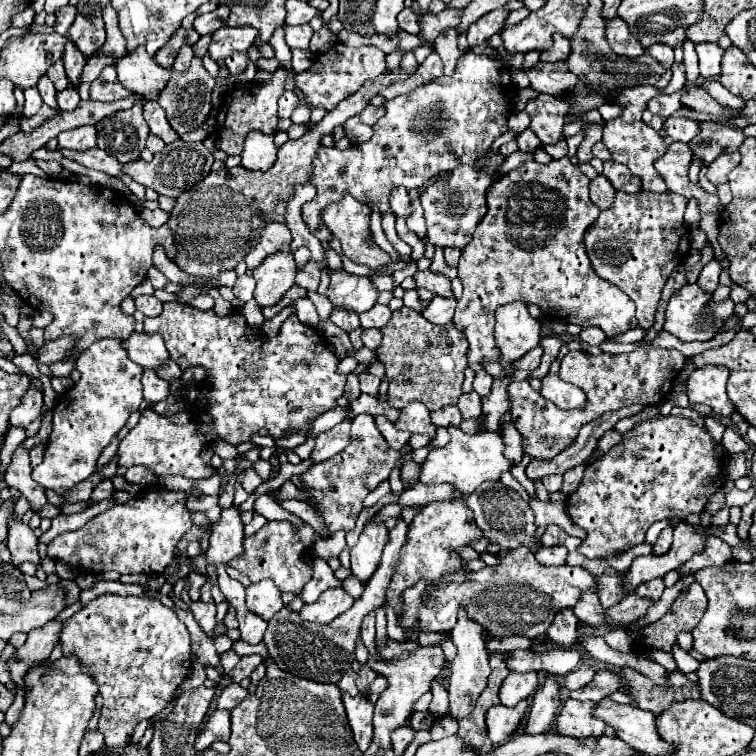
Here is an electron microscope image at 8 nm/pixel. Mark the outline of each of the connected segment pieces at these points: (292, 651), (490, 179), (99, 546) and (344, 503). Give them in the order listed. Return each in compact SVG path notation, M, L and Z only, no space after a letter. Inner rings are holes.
M400 519L398 525L390 531L390 541L384 547L378 569L374 571L362 597L356 599L356 603L352 605L350 611L338 615L334 621L330 621L326 625L320 625L320 623L310 623L310 621L300 619L300 615L296 611L292 611L290 607L282 607L268 621L268 629L264 633L264 643L268 647L268 653L272 655L272 659L276 661L276 665L282 671L288 671L292 675L298 675L302 679L312 679L318 683L338 683L338 679L342 677L342 671L346 671L346 667L352 667L350 663L354 659L354 643L356 643L356 637L360 631L362 617L366 613L370 613L372 609L378 609L384 603L386 587L388 587L392 571L398 563L402 543L406 543L406 531L408 531L408 525Z
M486 151L482 159L478 159L475 165L462 165L450 171L448 181L438 179L436 183L428 185L426 191L420 195L422 207L424 207L424 219L428 227L428 241L434 247L456 247L464 249L470 241L472 235L486 215L486 193L490 185L496 181L496 171L504 163L504 157L500 151Z
M146 487L136 497L132 497L124 505L114 505L112 509L92 517L82 529L72 533L58 535L48 545L48 555L52 559L60 559L68 563L72 569L88 571L88 573L102 573L102 571L118 571L118 573L164 573L166 565L174 561L174 547L180 537L192 527L190 513L186 509L186 493L184 491L170 491L164 487Z
M360 415L354 419L354 431L350 433L350 445L346 451L334 455L334 459L328 459L326 463L312 465L304 475L302 481L310 487L306 489L318 503L316 511L326 521L328 529L334 533L338 529L352 531L354 523L362 511L364 497L374 491L382 481L388 479L390 471L398 465L400 451L394 451L386 447L386 439L378 435L374 417Z

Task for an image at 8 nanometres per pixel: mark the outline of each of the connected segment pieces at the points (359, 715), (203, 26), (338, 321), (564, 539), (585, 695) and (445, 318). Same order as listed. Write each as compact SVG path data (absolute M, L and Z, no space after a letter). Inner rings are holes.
M342 693L342 703L346 707L348 721L350 721L354 739L358 743L358 749L366 751L370 747L370 743L372 743L372 731L374 731L372 715L374 715L374 705L364 695L350 697L346 693Z
M220 5L216 11L196 17L194 29L196 29L200 35L212 35L216 29L220 29L222 25L226 25L228 15L230 15L230 7L228 7L228 5Z
M332 311L330 319L332 319L334 325L338 325L340 329L344 329L346 333L354 331L356 327L360 327L360 323L358 323L358 315L354 315L354 313L350 313L350 315L342 315L342 311Z
M548 525L546 533L542 535L542 545L544 547L554 547L554 545L566 545L568 549L576 549L580 545L580 539L570 537L564 529L560 529L558 525ZM572 543L572 545L570 545Z
M600 669L600 671L596 671L590 685L586 685L586 687L582 687L578 691L572 691L570 697L578 699L578 701L594 701L594 703L598 703L598 699L618 691L620 687L622 687L622 679L620 679L618 673L612 673L608 669Z
M434 297L422 311L422 315L426 315L426 319L430 319L430 323L434 325L446 325L452 323L454 309L456 309L454 297Z

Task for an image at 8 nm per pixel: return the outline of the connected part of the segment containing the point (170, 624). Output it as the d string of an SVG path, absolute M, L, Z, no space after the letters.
M100 595L94 601L90 601L86 607L82 607L74 617L64 621L64 631L60 635L60 645L64 649L64 655L76 655L84 667L88 667L88 671L92 673L92 677L96 679L98 687L100 687L100 695L104 697L104 705L102 705L102 715L98 721L98 731L104 735L106 745L108 747L122 747L122 743L130 743L132 731L134 727L142 721L142 719L152 719L156 713L160 713L172 699L174 689L186 679L190 665L192 665L192 655L190 655L190 633L186 629L186 625L176 617L174 609L162 605L158 599L146 599L146 597L120 597L120 595Z

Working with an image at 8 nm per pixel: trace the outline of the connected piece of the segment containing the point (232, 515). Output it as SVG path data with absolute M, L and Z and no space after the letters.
M236 507L222 509L222 517L218 523L212 523L210 533L210 549L206 551L210 581L216 581L214 563L230 563L234 557L242 553L244 541L244 525L240 519L240 511Z

